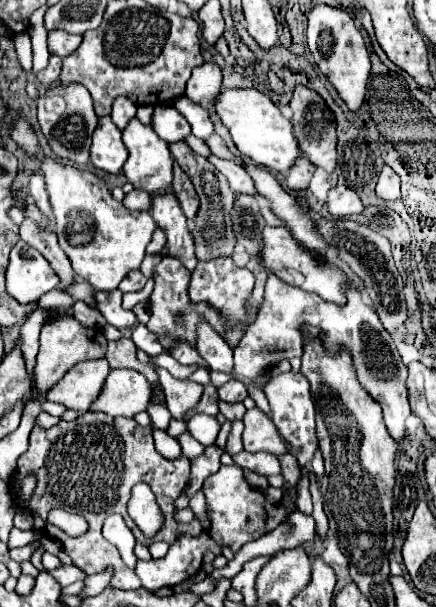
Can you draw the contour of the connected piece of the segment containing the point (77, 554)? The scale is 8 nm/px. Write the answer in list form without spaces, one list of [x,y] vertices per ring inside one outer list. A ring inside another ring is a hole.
[[[82,414],[72,422],[58,422],[48,430],[34,426],[30,434],[30,448],[18,460],[16,480],[24,478],[30,472],[38,476],[38,486],[30,500],[30,508],[38,512],[42,520],[48,518],[48,512],[52,508],[62,508],[66,512],[84,516],[88,522],[86,534],[76,538],[64,534],[60,528],[52,524],[46,524],[48,536],[58,540],[72,558],[72,562],[86,574],[96,574],[104,572],[106,568],[112,568],[114,576],[108,586],[116,590],[138,590],[142,588],[142,584],[140,578],[126,568],[118,548],[108,544],[102,536],[102,524],[108,514],[116,512],[124,516],[128,528],[132,528],[136,540],[142,544],[163,541],[171,545],[176,536],[182,534],[198,536],[202,532],[202,526],[196,520],[192,520],[190,524],[178,524],[172,518],[172,514],[176,512],[174,498],[182,494],[190,478],[190,460],[184,456],[178,460],[166,460],[164,456],[160,456],[154,448],[152,428],[142,428],[140,424],[136,424],[134,418],[110,418],[108,414]],[[138,482],[150,484],[152,492],[156,494],[156,502],[164,514],[164,524],[152,538],[146,538],[126,512],[130,488]]]

